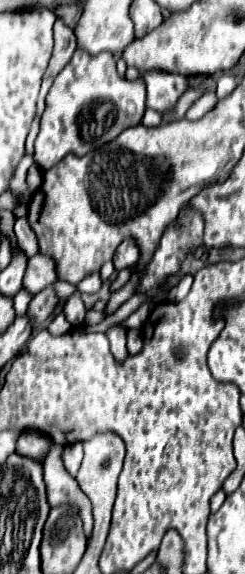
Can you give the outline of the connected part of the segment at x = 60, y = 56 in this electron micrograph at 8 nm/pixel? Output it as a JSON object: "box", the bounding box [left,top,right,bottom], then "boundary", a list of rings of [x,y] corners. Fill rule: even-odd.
{"box":[38,19,76,117],"boundary":[[[58,19],[53,26],[54,35],[54,49],[52,57],[50,58],[48,69],[44,73],[44,79],[42,79],[41,89],[38,96],[38,117],[44,113],[46,104],[45,99],[48,94],[48,89],[52,87],[56,75],[62,71],[62,67],[68,65],[68,61],[72,59],[74,55],[74,49],[76,49],[76,41],[74,41],[74,31],[64,25],[62,19]]]}

